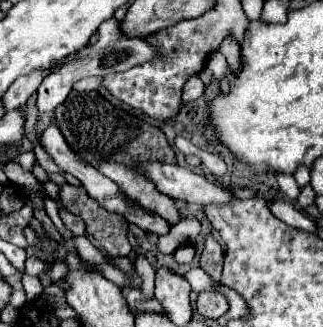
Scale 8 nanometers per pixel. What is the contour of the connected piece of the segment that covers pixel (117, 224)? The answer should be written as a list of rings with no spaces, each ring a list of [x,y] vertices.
[[[61,185],[61,201],[63,205],[79,215],[87,225],[87,235],[97,239],[101,249],[107,255],[129,255],[133,251],[129,243],[129,227],[131,223],[121,217],[121,213],[109,213],[97,201],[93,201],[85,187]]]

